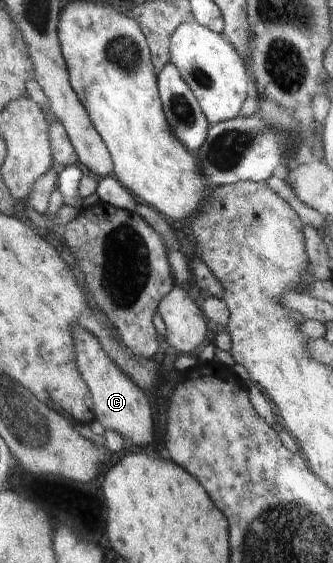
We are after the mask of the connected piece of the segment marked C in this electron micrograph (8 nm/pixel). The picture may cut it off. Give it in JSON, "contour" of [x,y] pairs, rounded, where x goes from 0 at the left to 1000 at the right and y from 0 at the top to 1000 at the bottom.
{"contour":[[[225,584],[225,627],[231,627],[231,652],[279,702],[285,737],[315,762],[333,762],[393,783],[411,794],[453,794],[465,787],[465,751],[453,737],[450,712],[381,668],[345,648],[321,625],[297,613],[291,599],[261,591],[255,584]]]}

